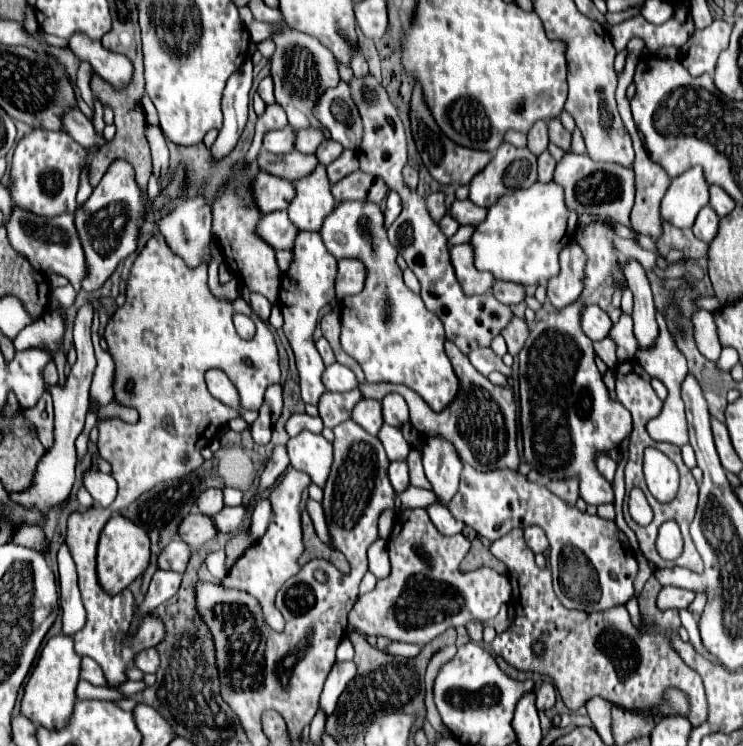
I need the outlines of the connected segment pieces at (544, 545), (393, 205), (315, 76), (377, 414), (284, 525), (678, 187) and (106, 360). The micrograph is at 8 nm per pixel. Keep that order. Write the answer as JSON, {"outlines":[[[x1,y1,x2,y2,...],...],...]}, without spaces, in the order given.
{"outlines":[[[527,526,525,530,525,542,527,546,537,554,537,552,545,552,549,548,549,542,547,542,547,536,545,532,539,528,539,526]],[[391,192,391,194,387,196,387,208,385,208,385,228,389,228,389,226,393,224,393,220,399,216,399,212,401,212,401,198,399,198,395,192]],[[285,26,285,32,279,36,273,36,277,50,273,54,273,64,271,64,271,76,275,82,275,100,283,106,287,112,289,124,295,128,305,128,305,126,317,126,325,132,329,138,329,132,313,118,311,108,315,100,319,98,321,90,327,90,329,86,337,86,339,74,335,66,335,58,325,48,317,38,311,38,309,34,301,34,289,26]],[[363,398,355,410,353,410,353,420,357,420,357,424,361,428,365,428,369,434,377,436,381,426,383,426,383,414,381,414,381,402,377,400,367,400]],[[289,468,283,476,283,480,271,490,269,502,273,508,273,518,269,522,269,528,263,538,259,538,255,544,247,548,247,552,233,564,229,574,221,580,223,588,227,590,241,590,251,594,259,600,259,604,267,604,269,600,275,600,279,588,283,582,295,574,299,574,299,556,305,552,303,544,303,530,301,530,301,494,309,486,309,476,301,474,299,470]],[[701,166,671,180,661,200,661,218,677,228,691,228,699,210,709,204,709,182]],[[92,332,91,338,97,360,91,398,97,400,97,404,101,408,101,406,105,406,105,404,109,404,113,400,113,370,115,370,115,362,113,362,113,356,109,356,109,350,101,348,99,343,101,336,99,333]]]}

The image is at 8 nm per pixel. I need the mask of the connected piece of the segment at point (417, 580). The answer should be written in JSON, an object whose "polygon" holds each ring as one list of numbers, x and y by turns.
{"polygon":[[407,508,407,510,397,512,395,524,393,524,393,532,391,532,391,538,389,538,389,542,387,542,387,550,389,550,389,554,391,554,391,574,389,574,387,578,377,580,377,586,375,586,369,594,359,596,357,604,355,604,353,610,349,612,349,622,351,622,359,632,363,632,365,636,385,636,385,638,389,638,389,640,393,640,393,642,411,642,411,644,421,644,421,646,423,646,423,644,431,642,433,638,437,638,439,634,443,634,443,632,445,632,447,628,451,628,451,626,457,628,457,626,465,626,469,620,487,622,487,620,495,618,497,612,499,612,499,608,511,598,511,584,509,584,509,578,497,574,497,572,491,570,491,568,481,568,481,570,475,570,475,572,461,572,459,566,461,566,461,560,467,556,469,548,471,548,471,542,469,542,463,534,443,536,443,534,435,528,435,524,431,522,427,510,423,510,423,508]]}

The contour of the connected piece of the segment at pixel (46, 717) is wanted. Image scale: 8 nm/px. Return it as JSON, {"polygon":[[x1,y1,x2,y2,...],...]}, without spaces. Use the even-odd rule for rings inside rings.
{"polygon":[[69,636,49,638,25,684,21,714,27,716,35,726,45,726,49,730,63,730,69,724,77,702,75,690,79,682,79,662,81,656,73,650,73,638]]}

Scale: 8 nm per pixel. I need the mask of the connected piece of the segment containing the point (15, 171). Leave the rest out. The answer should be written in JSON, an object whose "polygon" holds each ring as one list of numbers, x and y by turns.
{"polygon":[[33,128,25,134,13,152,11,160,11,178,9,178,9,192,17,208,33,212,37,216,61,216,73,214,77,210,77,190,81,172,87,166,87,150,77,146,69,134,51,132,45,128]]}

